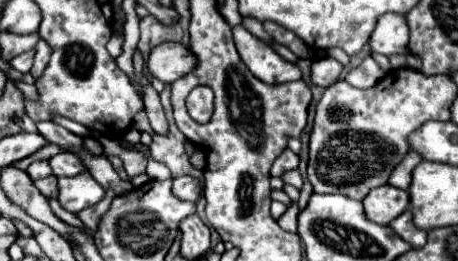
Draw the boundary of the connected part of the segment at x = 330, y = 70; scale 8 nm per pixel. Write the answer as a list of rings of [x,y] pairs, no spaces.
[[[335,58],[315,60],[313,66],[311,66],[311,82],[313,82],[315,86],[327,88],[327,86],[331,86],[333,82],[339,80],[341,70],[343,70],[343,66],[341,66]]]

